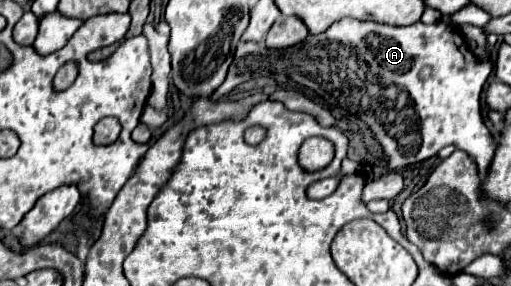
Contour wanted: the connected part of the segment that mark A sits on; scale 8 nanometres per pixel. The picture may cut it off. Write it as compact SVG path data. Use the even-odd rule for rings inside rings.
M343 18L329 26L323 34L309 36L305 42L295 44L287 50L267 50L261 42L241 42L237 46L235 58L229 66L227 78L217 90L217 94L211 94L211 100L223 98L227 92L231 92L237 84L247 82L251 78L269 76L277 82L295 82L305 88L311 88L321 98L325 98L331 106L349 110L359 120L363 120L377 144L383 150L383 160L389 170L403 170L407 166L415 166L423 160L429 160L437 156L437 152L443 146L455 144L457 148L465 150L479 166L481 178L487 174L487 168L491 164L495 142L483 124L481 118L481 90L491 74L493 64L481 62L475 58L475 54L469 50L465 38L461 36L459 28L435 22L431 26L415 22L411 26L385 26L375 22L359 22L353 18ZM423 68L431 68L431 76L421 80L419 72Z

